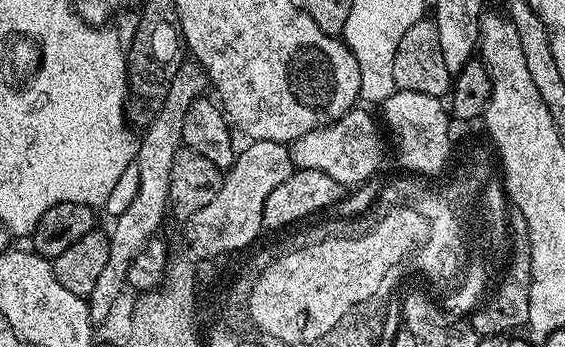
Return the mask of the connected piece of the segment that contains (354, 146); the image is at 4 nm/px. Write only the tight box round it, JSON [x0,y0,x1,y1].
[290,109,381,185]

